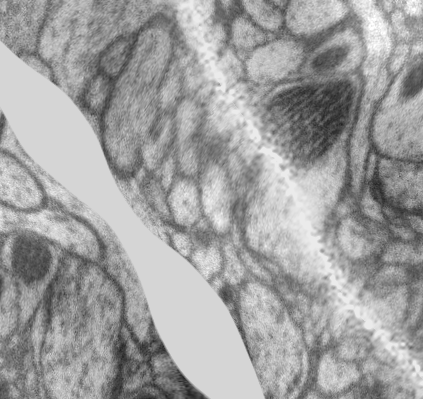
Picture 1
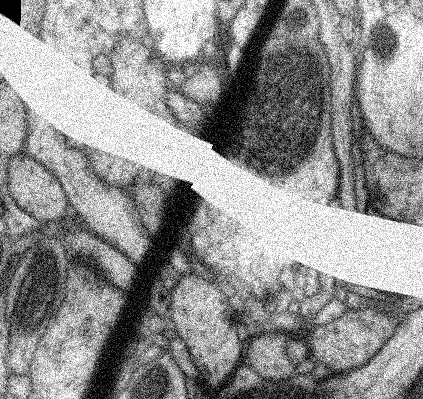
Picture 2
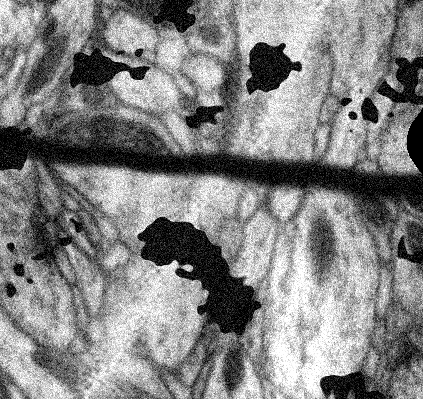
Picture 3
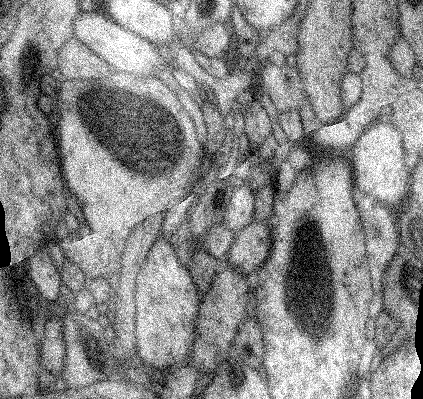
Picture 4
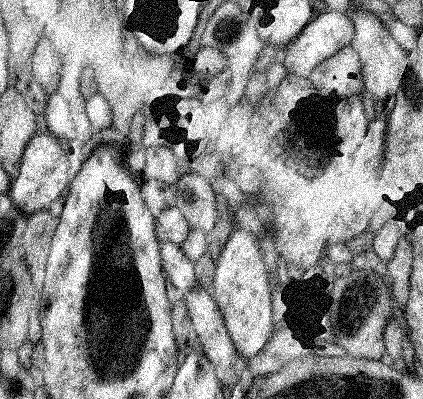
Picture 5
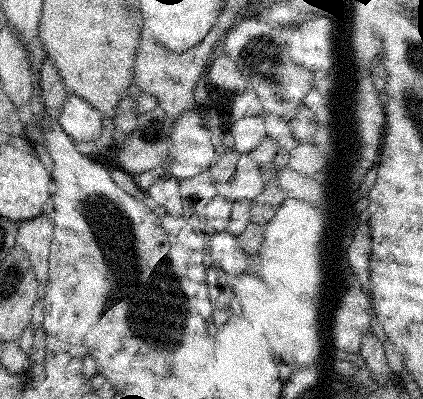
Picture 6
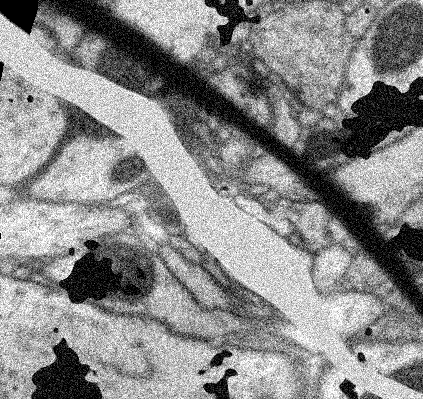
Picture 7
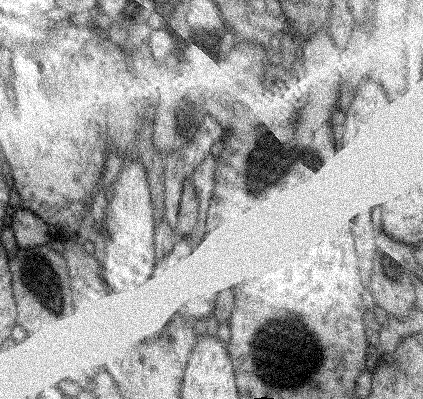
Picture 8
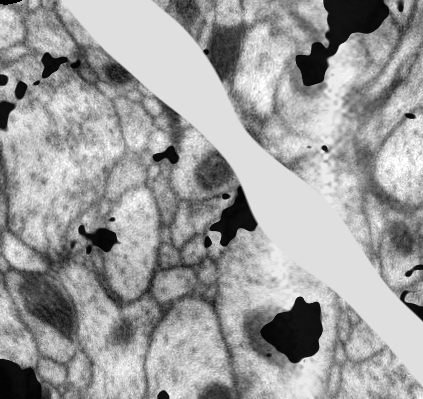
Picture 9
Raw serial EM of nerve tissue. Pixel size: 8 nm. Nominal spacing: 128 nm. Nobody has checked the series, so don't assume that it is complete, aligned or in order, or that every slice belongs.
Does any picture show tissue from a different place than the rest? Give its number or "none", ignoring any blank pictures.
7

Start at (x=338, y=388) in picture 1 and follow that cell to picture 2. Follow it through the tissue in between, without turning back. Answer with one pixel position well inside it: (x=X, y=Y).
(x=265, y=353)

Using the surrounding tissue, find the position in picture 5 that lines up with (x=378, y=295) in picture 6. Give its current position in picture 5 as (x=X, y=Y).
(x=413, y=304)

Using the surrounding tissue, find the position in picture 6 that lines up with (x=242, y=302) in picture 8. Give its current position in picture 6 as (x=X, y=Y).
(x=203, y=270)

